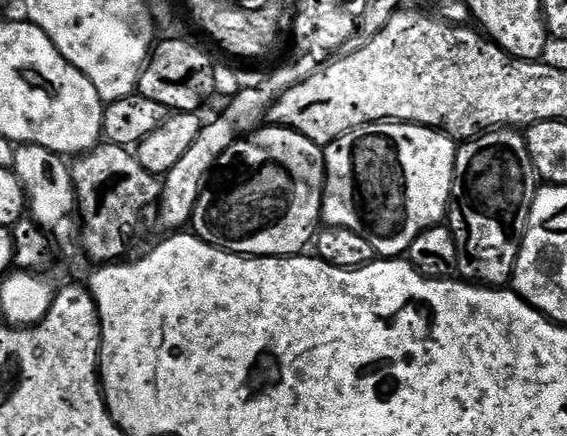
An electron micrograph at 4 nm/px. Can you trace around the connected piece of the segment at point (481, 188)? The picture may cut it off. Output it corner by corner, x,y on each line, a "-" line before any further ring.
502,126
458,147
447,227
455,238
457,272
466,281
482,286
505,286
512,281
538,187
539,177
520,131

